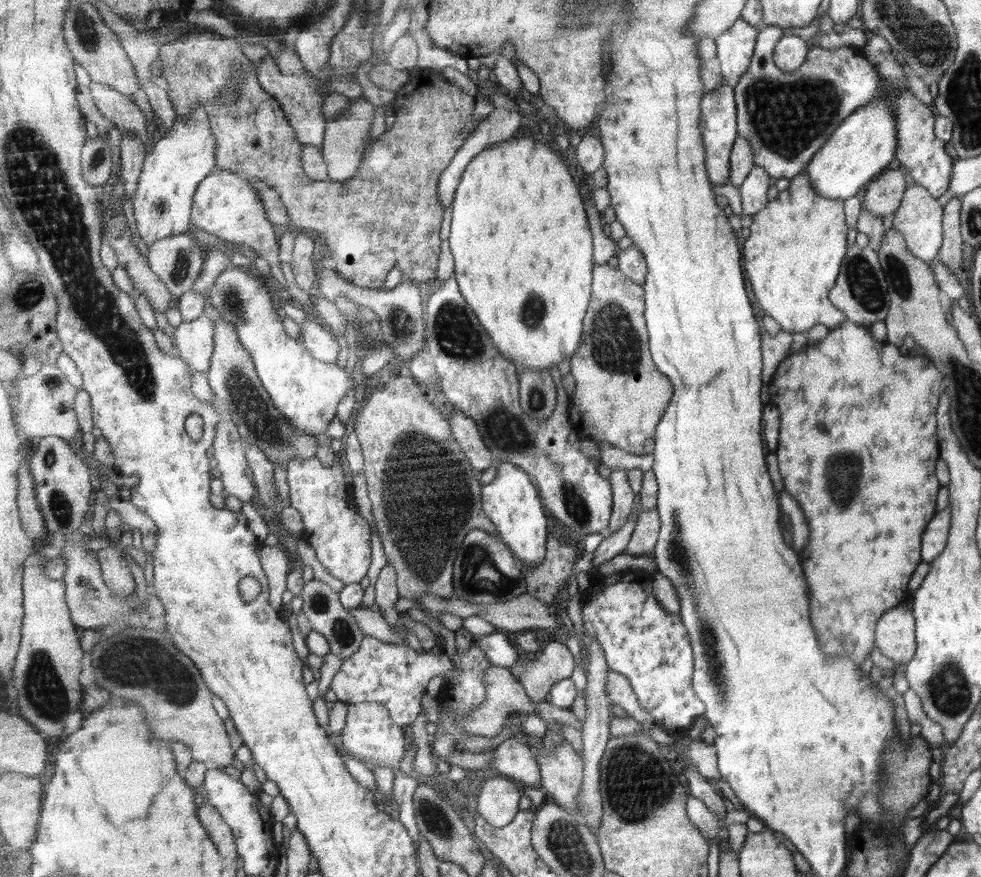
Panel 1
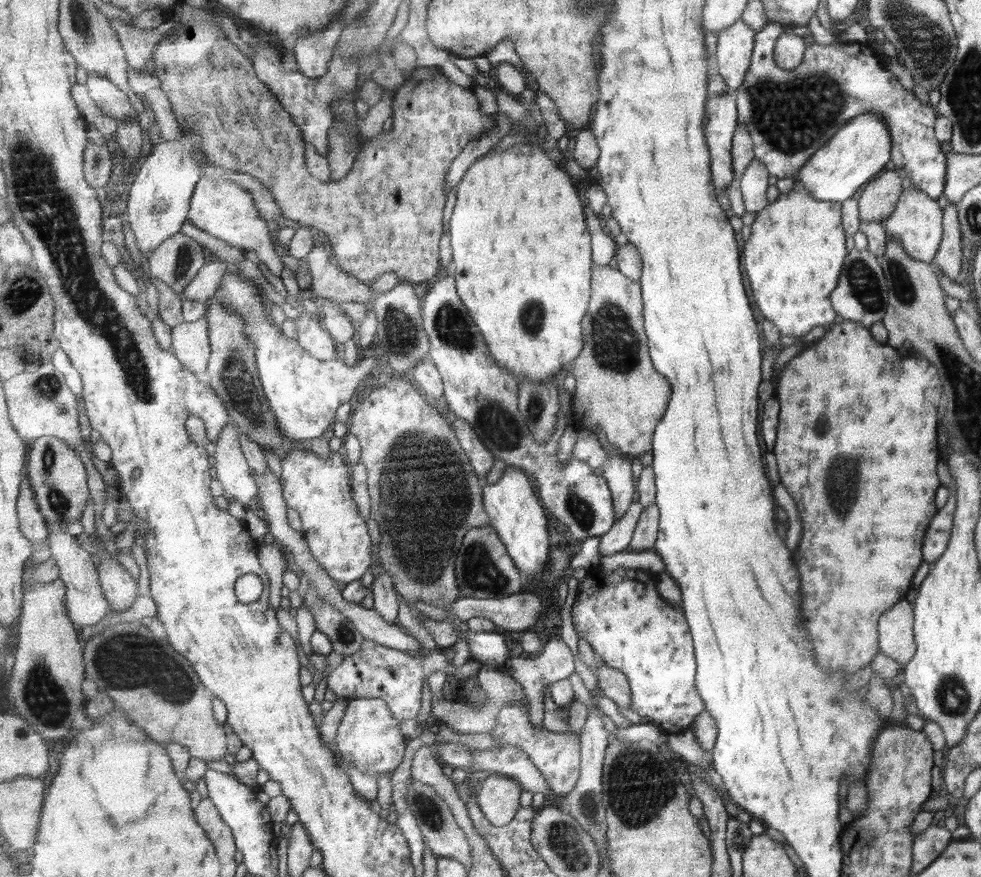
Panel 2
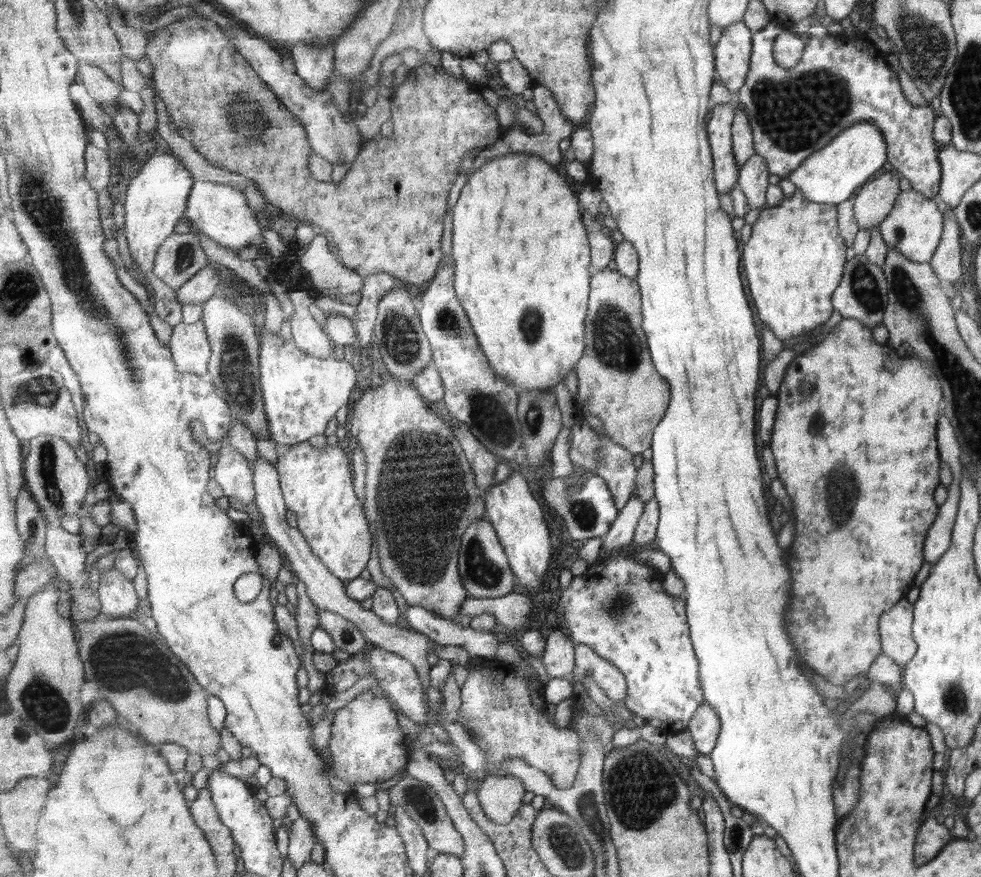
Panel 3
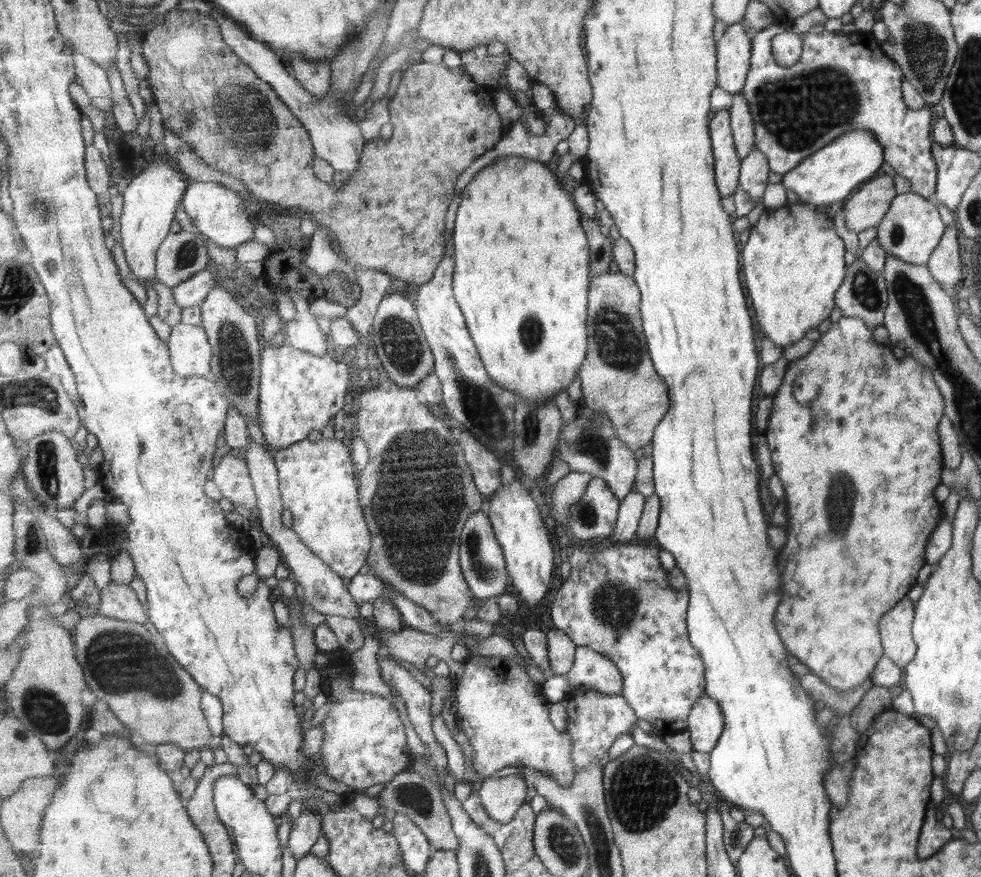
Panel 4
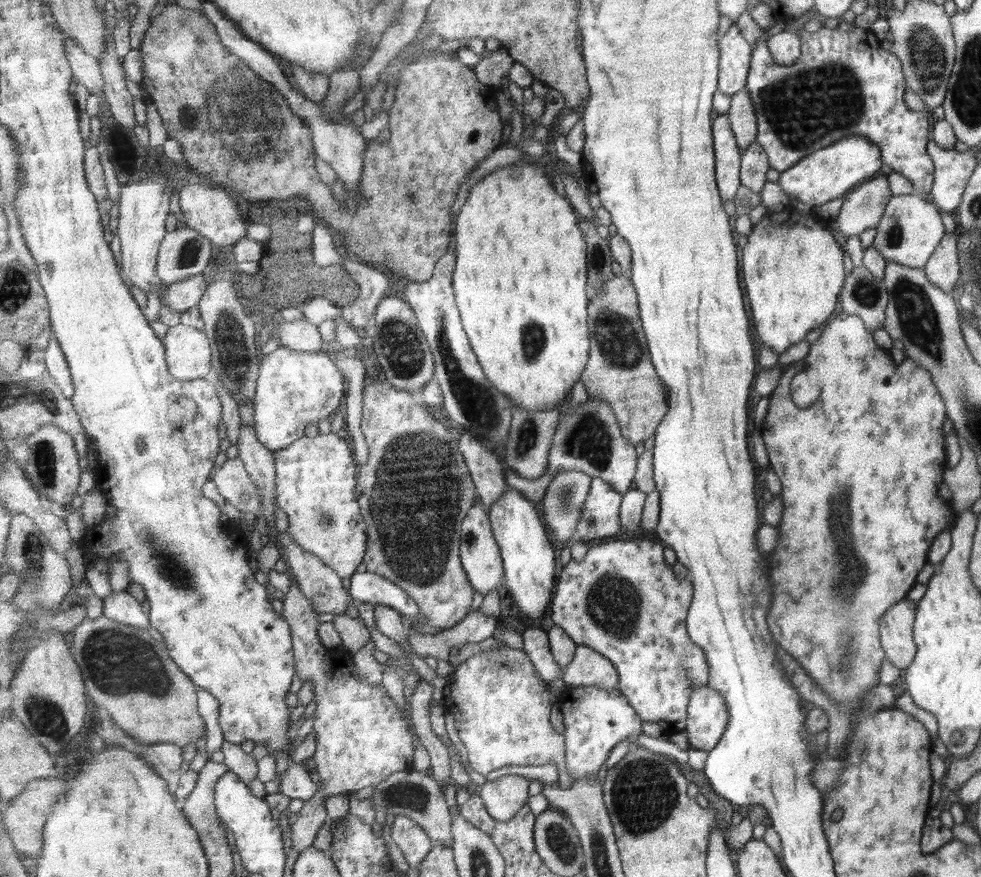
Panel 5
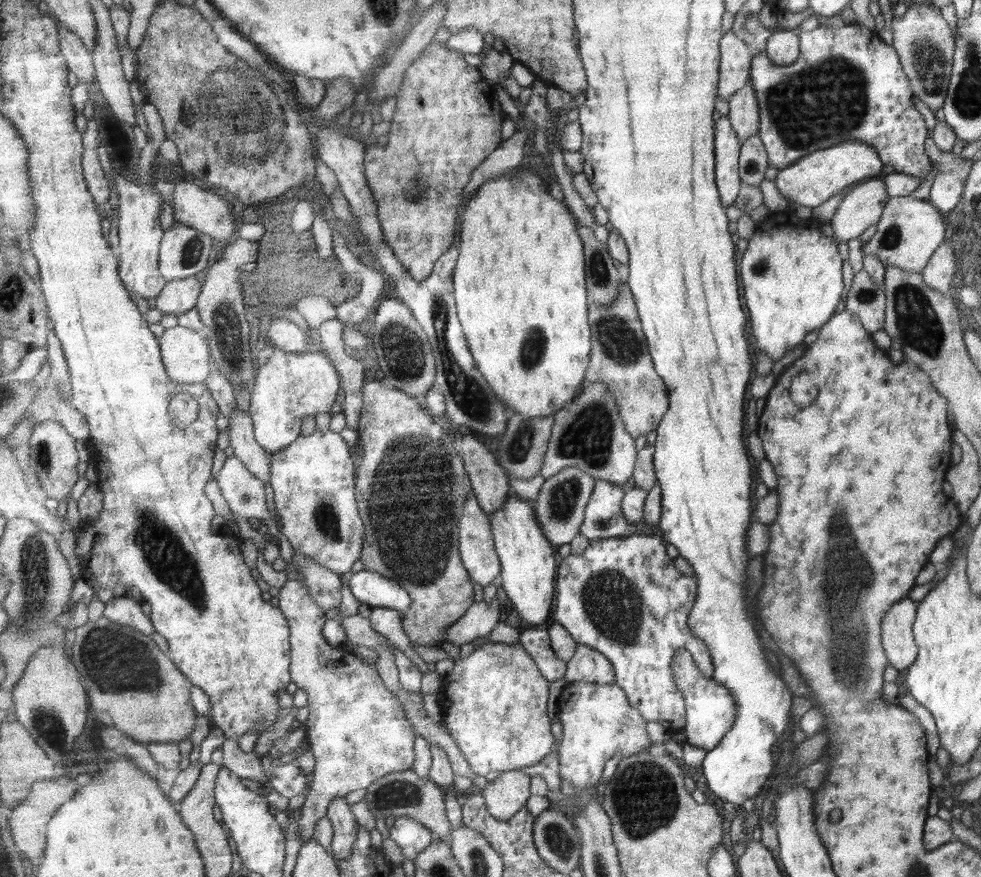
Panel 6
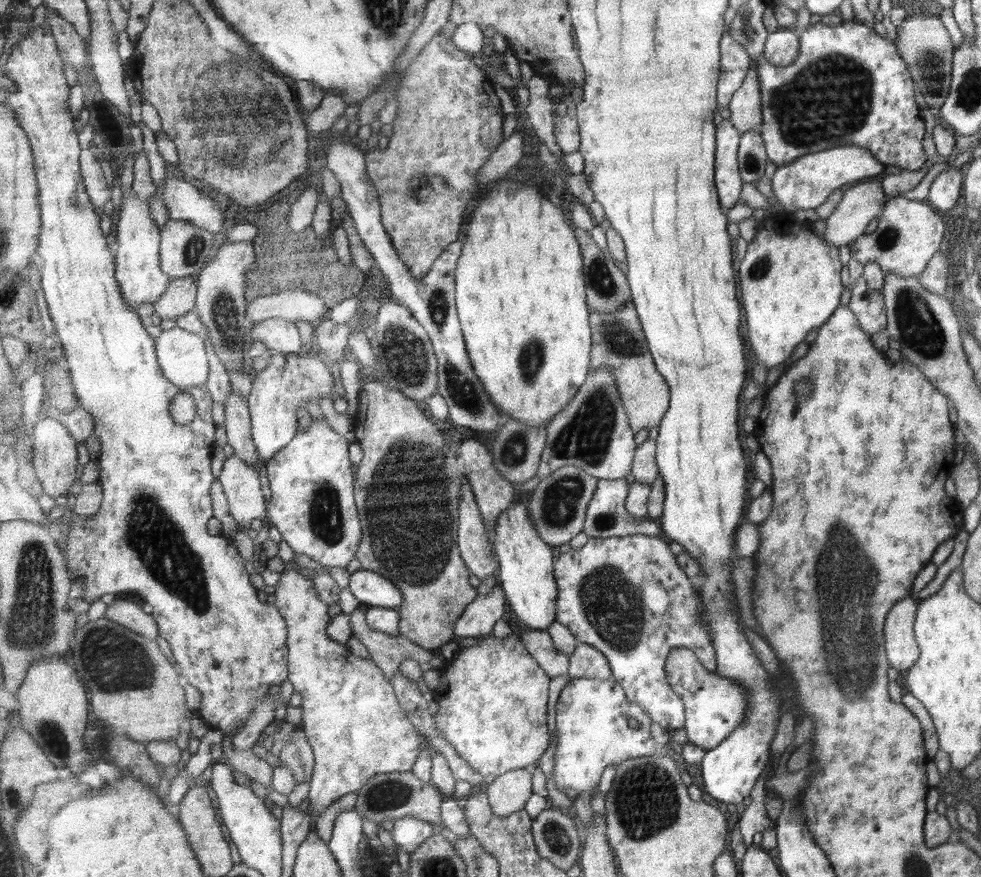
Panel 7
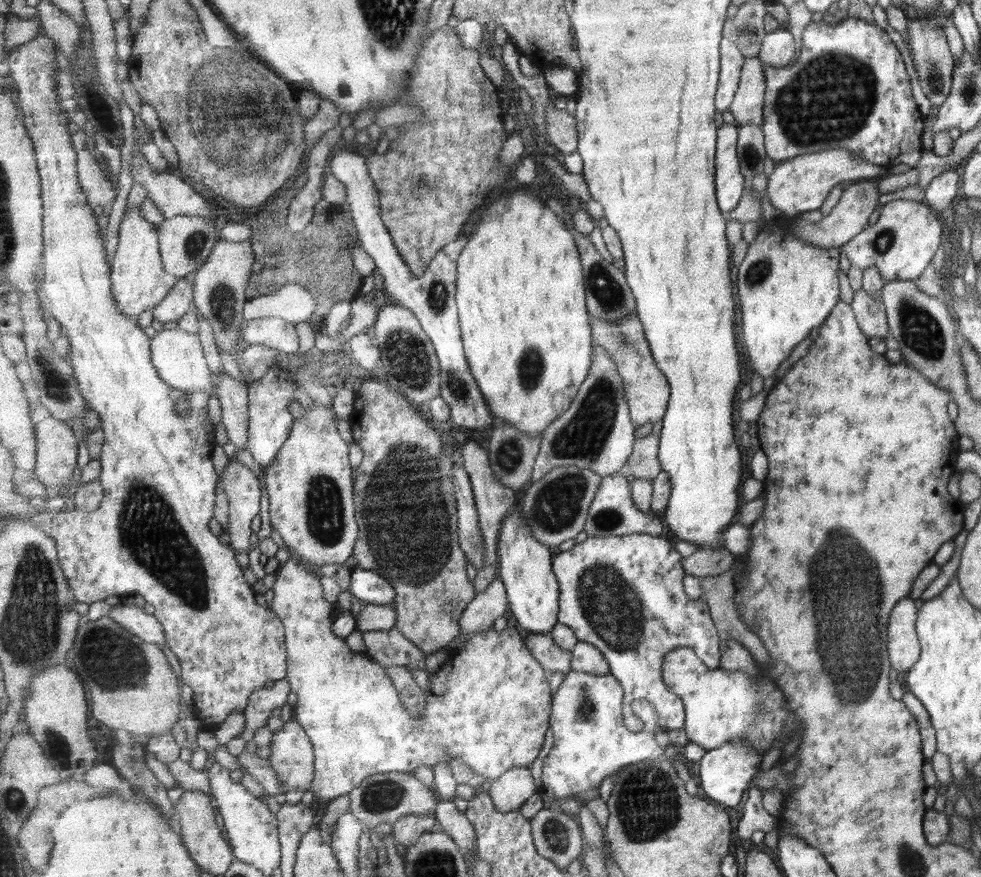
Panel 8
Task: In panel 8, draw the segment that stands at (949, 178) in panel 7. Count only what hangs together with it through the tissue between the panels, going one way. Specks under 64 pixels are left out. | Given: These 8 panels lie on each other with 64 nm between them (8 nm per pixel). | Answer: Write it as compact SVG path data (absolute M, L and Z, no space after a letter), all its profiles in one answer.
M949 169L934 176L924 188L923 202L933 210L943 210L955 200L957 190L957 173Z

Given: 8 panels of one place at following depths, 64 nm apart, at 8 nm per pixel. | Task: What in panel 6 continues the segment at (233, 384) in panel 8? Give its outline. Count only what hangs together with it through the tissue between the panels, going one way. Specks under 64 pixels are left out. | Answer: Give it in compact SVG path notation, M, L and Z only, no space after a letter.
M234 408L232 420L229 423L228 435L234 455L243 461L243 464L263 482L271 484L270 457L255 438L254 420L245 411Z

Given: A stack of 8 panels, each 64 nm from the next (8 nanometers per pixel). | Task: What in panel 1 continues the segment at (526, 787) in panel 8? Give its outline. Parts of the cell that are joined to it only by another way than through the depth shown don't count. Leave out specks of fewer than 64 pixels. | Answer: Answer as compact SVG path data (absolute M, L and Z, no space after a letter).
M511 778L487 779L478 797L477 812L492 826L507 827L518 817L523 788Z

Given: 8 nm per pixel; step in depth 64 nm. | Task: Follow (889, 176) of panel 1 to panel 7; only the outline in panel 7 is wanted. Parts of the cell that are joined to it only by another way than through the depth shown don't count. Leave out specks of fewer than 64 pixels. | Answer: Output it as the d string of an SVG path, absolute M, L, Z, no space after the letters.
M866 181L845 190L833 212L825 219L821 238L831 246L851 243L863 234L873 218L878 217L885 201L877 181Z

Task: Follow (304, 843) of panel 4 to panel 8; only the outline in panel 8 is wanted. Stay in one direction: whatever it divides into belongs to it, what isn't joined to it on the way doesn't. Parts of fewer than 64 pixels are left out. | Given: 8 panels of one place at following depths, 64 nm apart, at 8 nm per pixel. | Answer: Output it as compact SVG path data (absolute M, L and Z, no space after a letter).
M289 558L278 569L276 584L274 585L274 597L271 601L272 609L282 618L286 627L286 645L288 650L288 673L286 679L291 683L292 692L297 694L297 703L293 706L297 722L302 723L306 733L310 735L310 739L314 743L314 755L316 756L315 780L311 786L311 792L314 796L314 805L316 807L325 807L333 798L339 798L342 795L348 795L351 791L362 786L363 780L370 778L373 774L380 773L413 773L415 768L419 768L421 764L430 766L433 770L441 763L449 763L450 760L458 758L463 759L473 771L481 776L485 776L492 781L503 777L508 770L515 767L530 767L541 754L543 744L545 744L545 734L549 730L549 720L552 715L551 688L549 688L550 672L548 672L542 663L534 657L530 651L530 647L525 645L525 639L521 636L521 632L517 628L507 628L505 632L495 631L494 629L485 632L473 632L464 634L465 642L459 645L450 653L443 665L436 672L428 673L429 687L426 694L428 705L421 718L415 718L410 711L402 704L398 690L392 681L390 675L386 673L386 668L382 667L367 653L355 653L349 649L345 638L340 638L333 633L331 626L335 620L335 611L333 607L336 605L326 599L323 589L323 580L321 576L314 576L309 569L305 569L306 562Z

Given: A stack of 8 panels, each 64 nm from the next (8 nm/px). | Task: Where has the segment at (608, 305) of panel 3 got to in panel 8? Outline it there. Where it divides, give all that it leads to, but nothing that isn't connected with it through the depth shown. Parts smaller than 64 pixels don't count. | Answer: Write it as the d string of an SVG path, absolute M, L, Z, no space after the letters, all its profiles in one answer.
M629 314L619 322L605 322L603 319L592 317L590 324L595 332L595 348L603 346L611 359L618 364L619 374L625 382L626 397L629 399L635 429L649 422L662 421L670 405L671 385L667 375L663 374L655 361L642 320L635 314Z

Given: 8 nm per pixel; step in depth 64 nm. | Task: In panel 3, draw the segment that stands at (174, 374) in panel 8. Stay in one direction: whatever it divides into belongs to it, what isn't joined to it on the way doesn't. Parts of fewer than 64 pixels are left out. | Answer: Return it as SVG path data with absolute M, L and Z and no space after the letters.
M202 320L197 324L182 323L173 327L168 346L179 371L209 377L212 347Z

